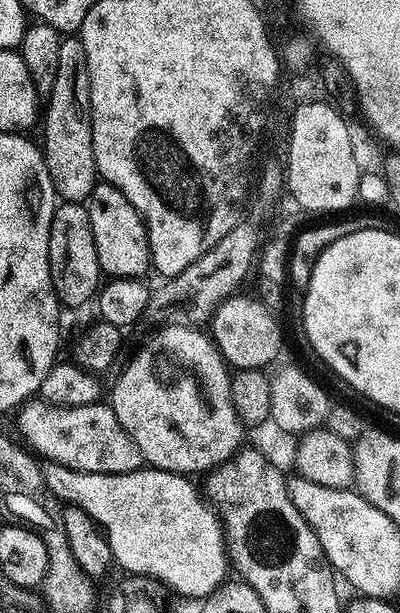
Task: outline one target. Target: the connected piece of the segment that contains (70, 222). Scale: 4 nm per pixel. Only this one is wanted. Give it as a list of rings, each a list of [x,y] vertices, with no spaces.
[[[63,201],[55,208],[53,221],[49,225],[49,273],[55,295],[64,308],[79,307],[96,298],[101,286],[101,272],[97,261],[97,245],[93,241],[93,225],[89,225],[89,213],[83,203]]]

